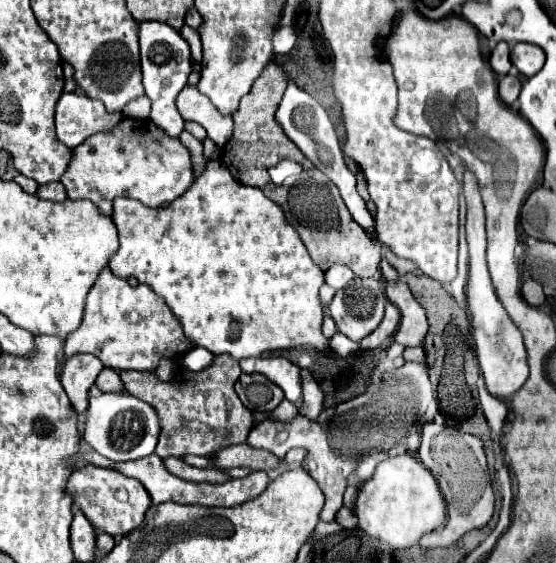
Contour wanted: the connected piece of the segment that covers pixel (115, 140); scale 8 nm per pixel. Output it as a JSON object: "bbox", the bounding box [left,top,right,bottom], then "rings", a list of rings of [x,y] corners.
{"bbox":[61,117,193,215],"rings":[[[121,117],[121,121],[111,131],[95,133],[71,151],[71,161],[67,165],[67,171],[61,177],[61,183],[65,185],[69,199],[89,199],[105,215],[111,215],[115,197],[131,197],[141,201],[147,207],[159,207],[163,203],[171,203],[191,187],[193,161],[191,161],[189,149],[177,137],[169,137],[151,119]]]}

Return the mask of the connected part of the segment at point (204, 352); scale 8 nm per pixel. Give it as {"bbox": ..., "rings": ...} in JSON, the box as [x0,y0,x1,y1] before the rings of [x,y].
{"bbox":[183,346,213,372],"rings":[[[195,346],[183,357],[183,367],[189,371],[198,372],[208,367],[213,360],[213,353],[205,348]]]}

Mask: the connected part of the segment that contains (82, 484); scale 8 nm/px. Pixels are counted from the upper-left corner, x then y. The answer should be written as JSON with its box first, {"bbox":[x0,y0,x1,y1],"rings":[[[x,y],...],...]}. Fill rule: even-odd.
{"bbox":[67,465,153,537],"rings":[[[93,465],[81,467],[71,473],[67,491],[71,491],[75,503],[81,507],[89,523],[97,527],[97,531],[105,531],[113,537],[123,537],[137,529],[143,523],[147,509],[153,505],[147,489],[137,479],[125,477],[115,469],[99,469]]]}

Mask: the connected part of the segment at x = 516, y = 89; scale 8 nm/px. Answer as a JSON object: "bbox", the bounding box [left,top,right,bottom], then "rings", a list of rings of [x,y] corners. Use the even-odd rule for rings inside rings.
{"bbox":[499,75,521,105],"rings":[[[505,75],[501,81],[499,81],[499,97],[503,99],[503,103],[507,105],[513,105],[517,101],[521,93],[521,81],[513,75]]]}

